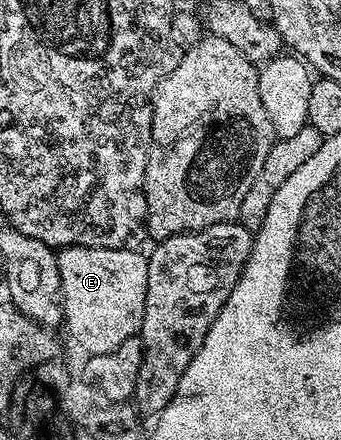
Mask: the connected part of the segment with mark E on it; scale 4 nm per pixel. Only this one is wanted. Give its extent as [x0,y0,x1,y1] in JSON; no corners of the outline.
[58,245,147,356]

